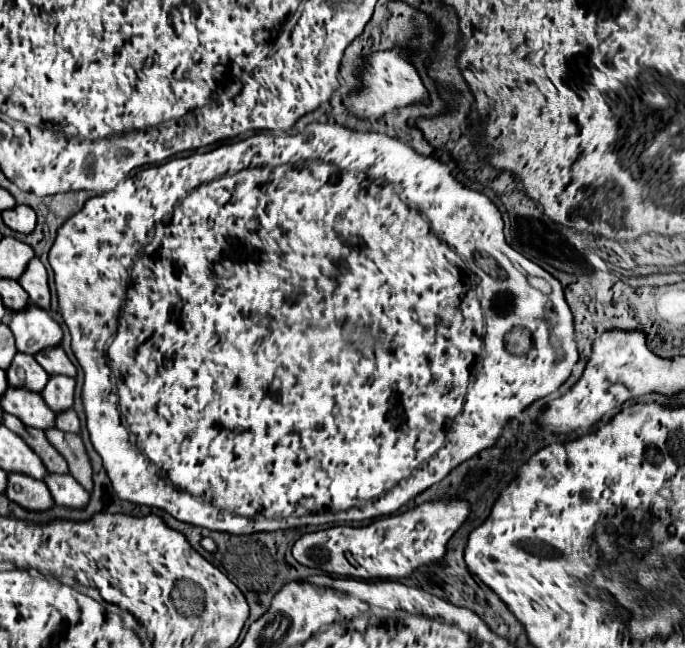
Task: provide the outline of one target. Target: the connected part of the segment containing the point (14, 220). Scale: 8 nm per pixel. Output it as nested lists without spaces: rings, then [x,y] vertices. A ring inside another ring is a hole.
[[[15,205],[13,209],[7,209],[1,213],[3,221],[19,233],[29,233],[35,227],[35,211],[29,205]]]

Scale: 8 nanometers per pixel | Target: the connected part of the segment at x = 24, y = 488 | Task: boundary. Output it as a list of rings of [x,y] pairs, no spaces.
[[[7,473],[7,489],[5,495],[19,503],[21,507],[43,511],[53,505],[53,497],[47,485],[39,479],[33,479],[23,473]]]

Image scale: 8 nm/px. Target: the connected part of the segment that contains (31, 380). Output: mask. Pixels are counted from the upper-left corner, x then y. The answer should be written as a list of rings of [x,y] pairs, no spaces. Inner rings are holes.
[[[17,353],[11,367],[7,369],[7,381],[13,387],[27,387],[39,393],[41,387],[45,387],[47,379],[49,375],[41,369],[41,365],[37,365],[37,361],[25,353]]]

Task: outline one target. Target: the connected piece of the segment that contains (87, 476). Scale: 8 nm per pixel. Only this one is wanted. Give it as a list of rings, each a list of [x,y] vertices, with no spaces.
[[[57,427],[45,429],[45,435],[47,435],[47,441],[65,457],[71,475],[77,477],[77,481],[89,491],[89,487],[93,487],[93,481],[91,481],[93,471],[91,471],[91,463],[85,453],[81,435],[79,433],[65,433]]]

